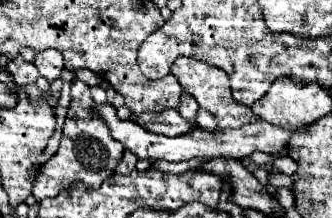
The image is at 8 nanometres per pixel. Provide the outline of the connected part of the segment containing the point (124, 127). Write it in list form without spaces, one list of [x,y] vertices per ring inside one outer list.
[[[98,105],[98,113],[100,117],[106,121],[106,125],[110,127],[110,133],[116,141],[120,141],[126,149],[130,149],[136,157],[140,159],[164,159],[164,161],[188,161],[188,159],[196,159],[196,157],[206,157],[206,159],[214,159],[214,157],[226,157],[226,159],[242,159],[242,157],[250,157],[254,151],[262,151],[262,153],[270,153],[270,155],[278,155],[284,151],[284,147],[288,147],[288,139],[300,131],[298,129],[284,129],[284,127],[276,127],[268,121],[258,119],[256,123],[244,125],[240,129],[226,129],[226,131],[204,131],[200,127],[196,127],[194,131],[190,131],[188,135],[180,135],[180,137],[166,137],[166,135],[156,135],[146,131],[144,127],[140,127],[138,123],[132,121],[120,121],[116,115],[116,109],[112,105]]]

